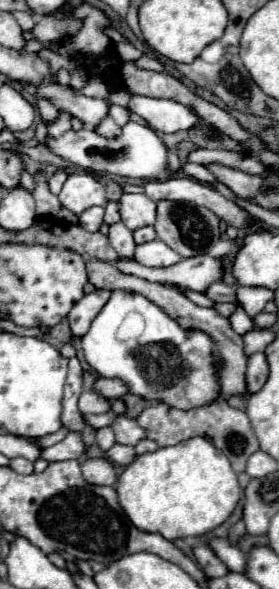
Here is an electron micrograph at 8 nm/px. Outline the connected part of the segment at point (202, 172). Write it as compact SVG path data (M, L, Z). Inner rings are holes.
M185 164L181 168L181 172L187 174L187 176L191 176L191 178L195 178L195 180L199 180L199 182L205 182L205 184L215 182L215 176L205 166L201 166L201 164Z

